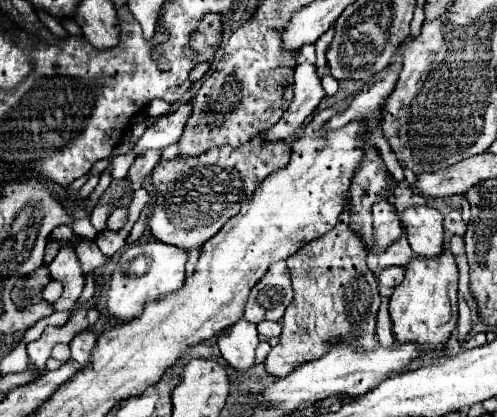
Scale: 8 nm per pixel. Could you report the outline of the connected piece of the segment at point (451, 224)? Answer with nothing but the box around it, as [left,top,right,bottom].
[443,209,465,235]

